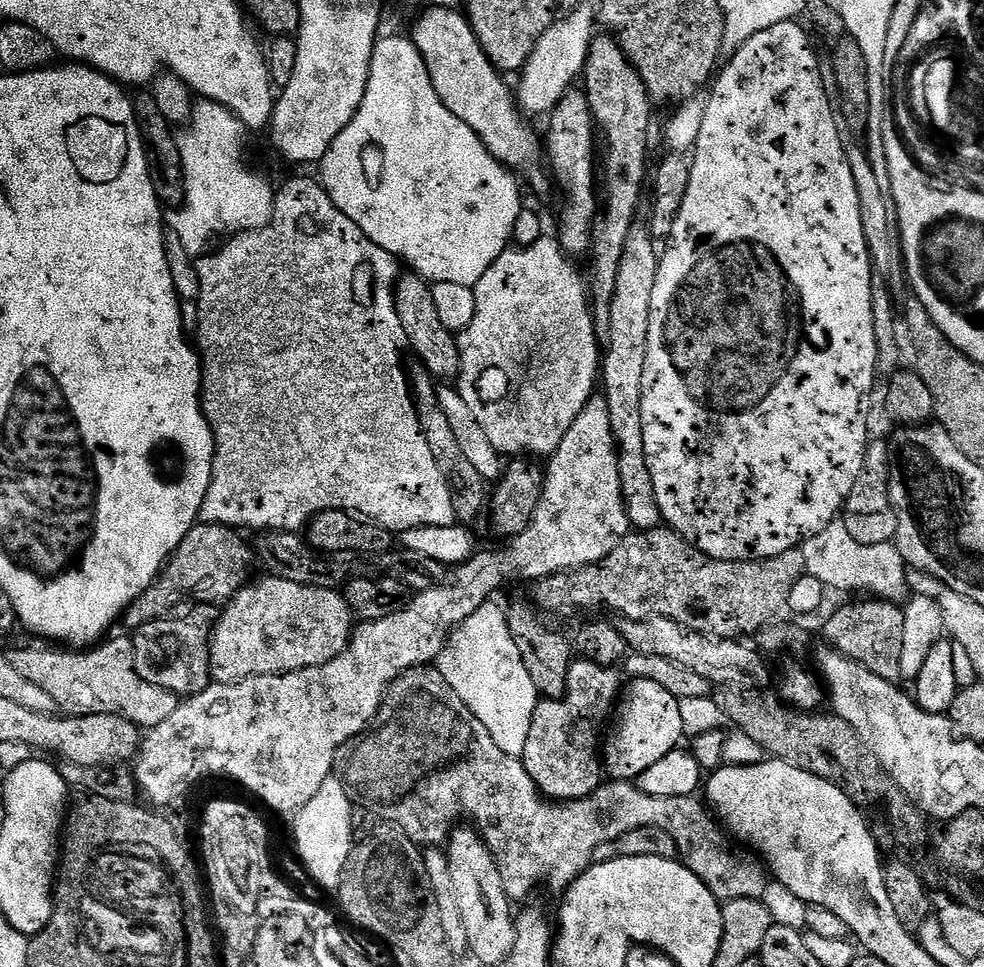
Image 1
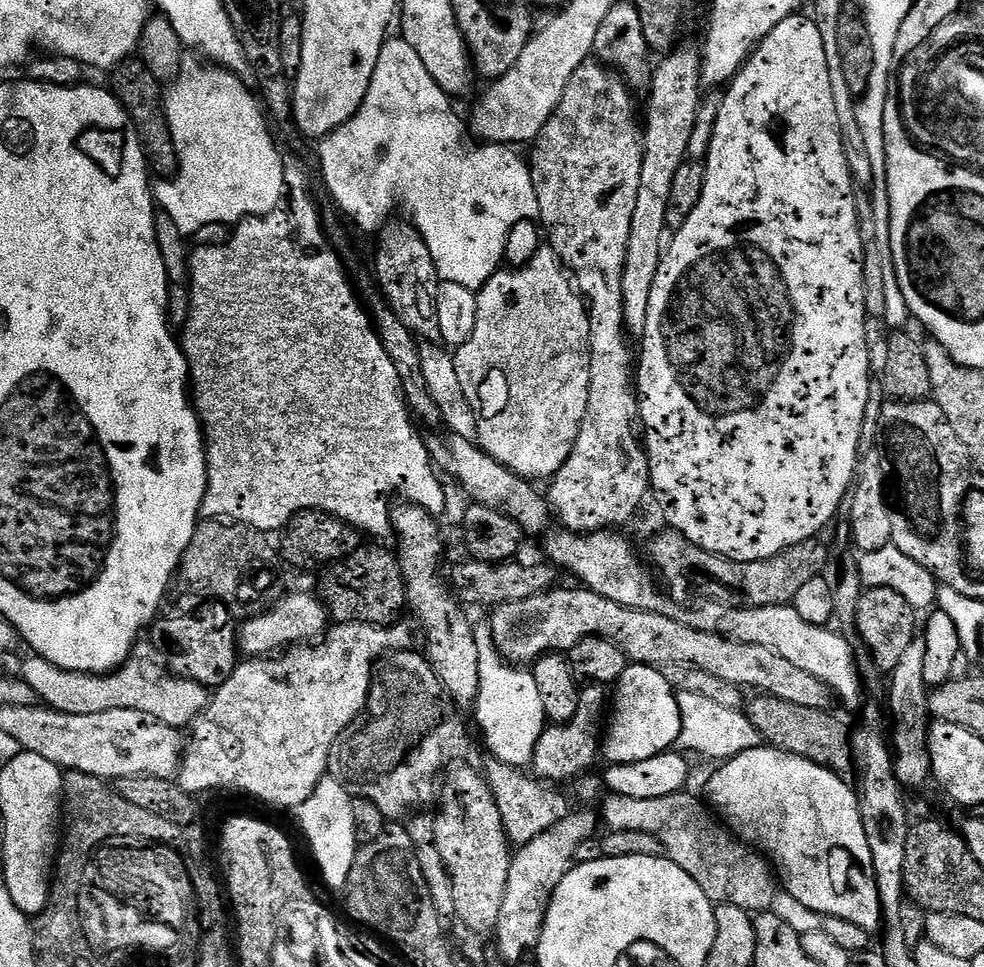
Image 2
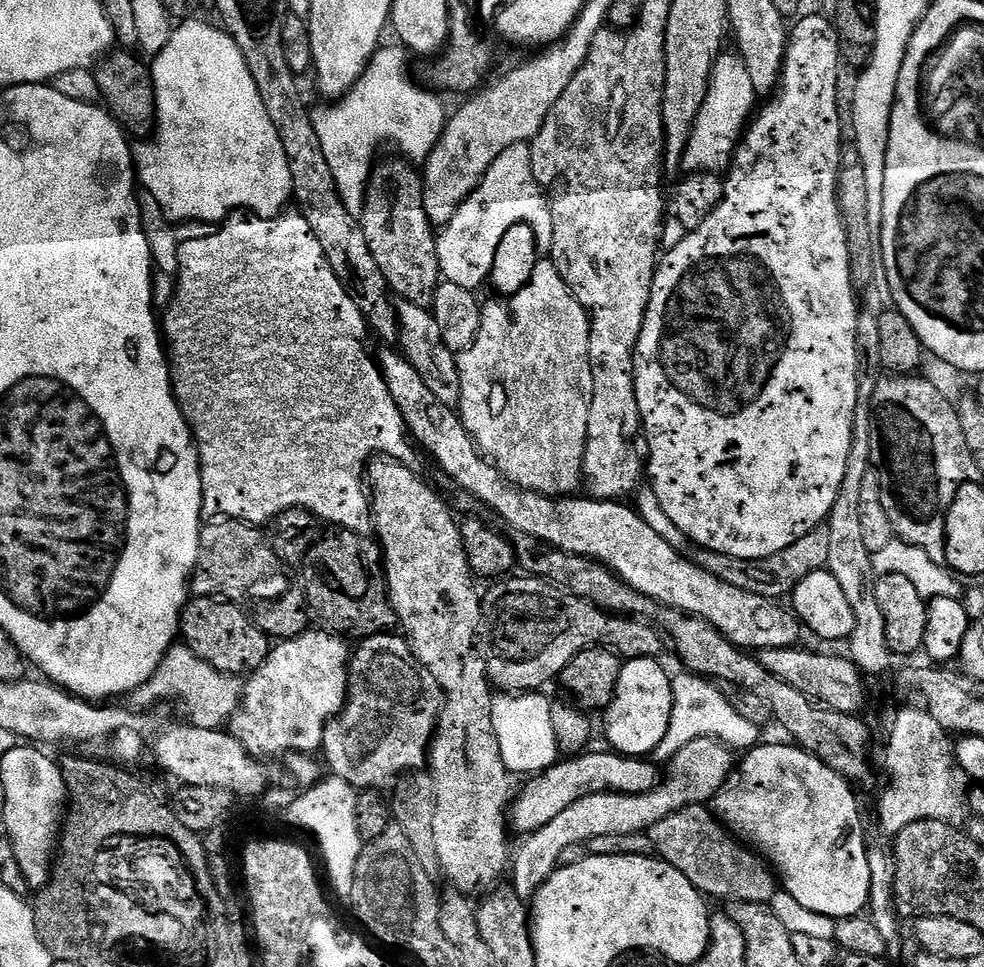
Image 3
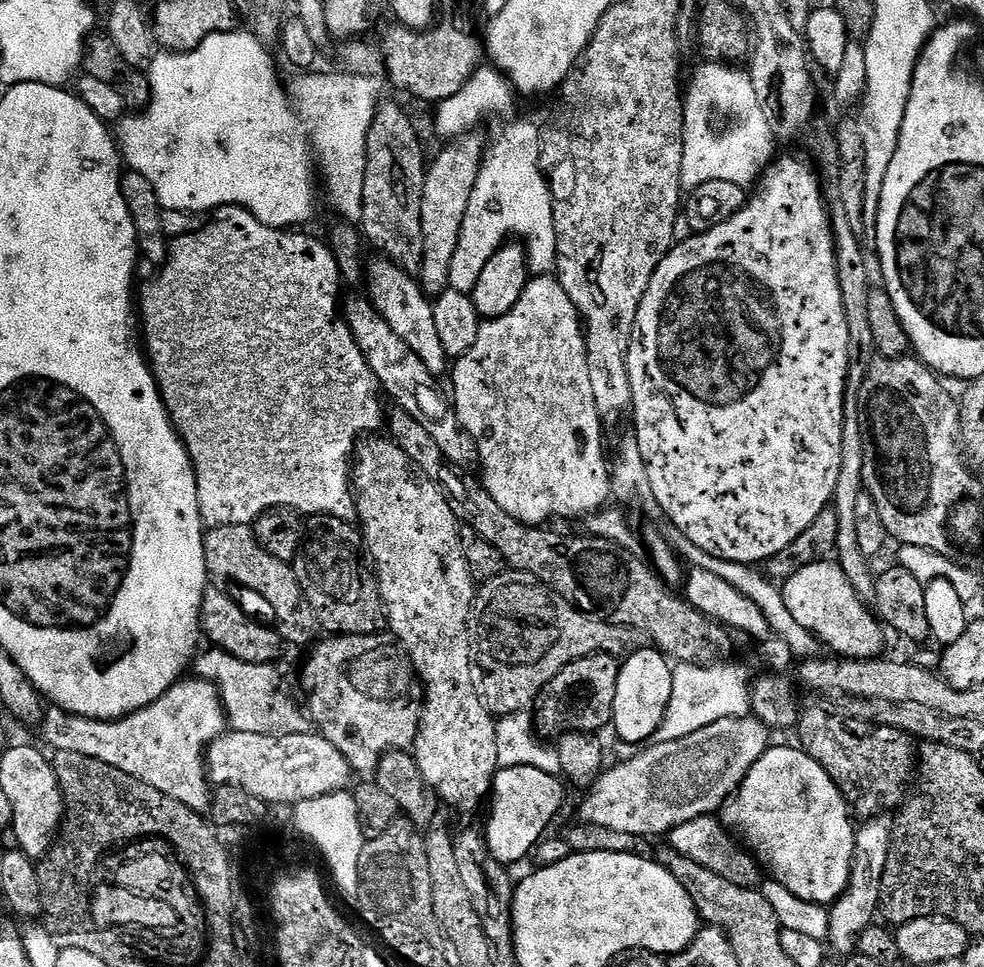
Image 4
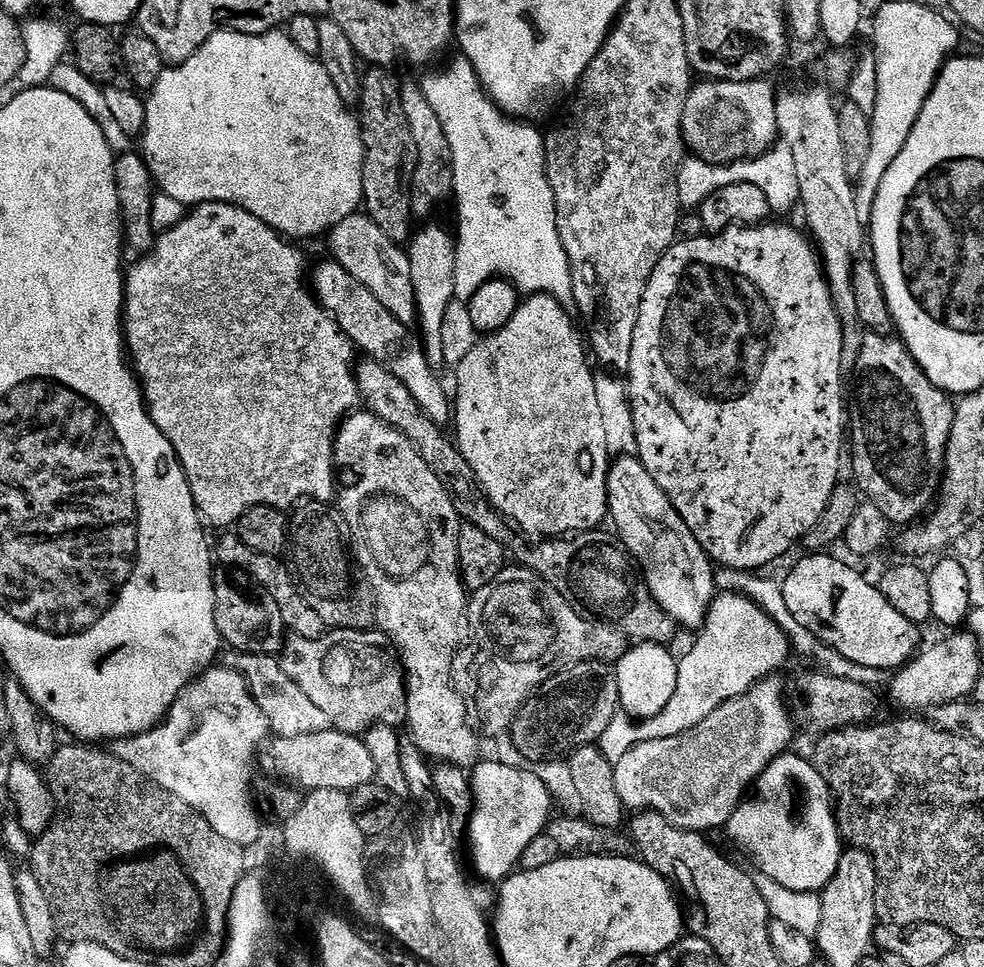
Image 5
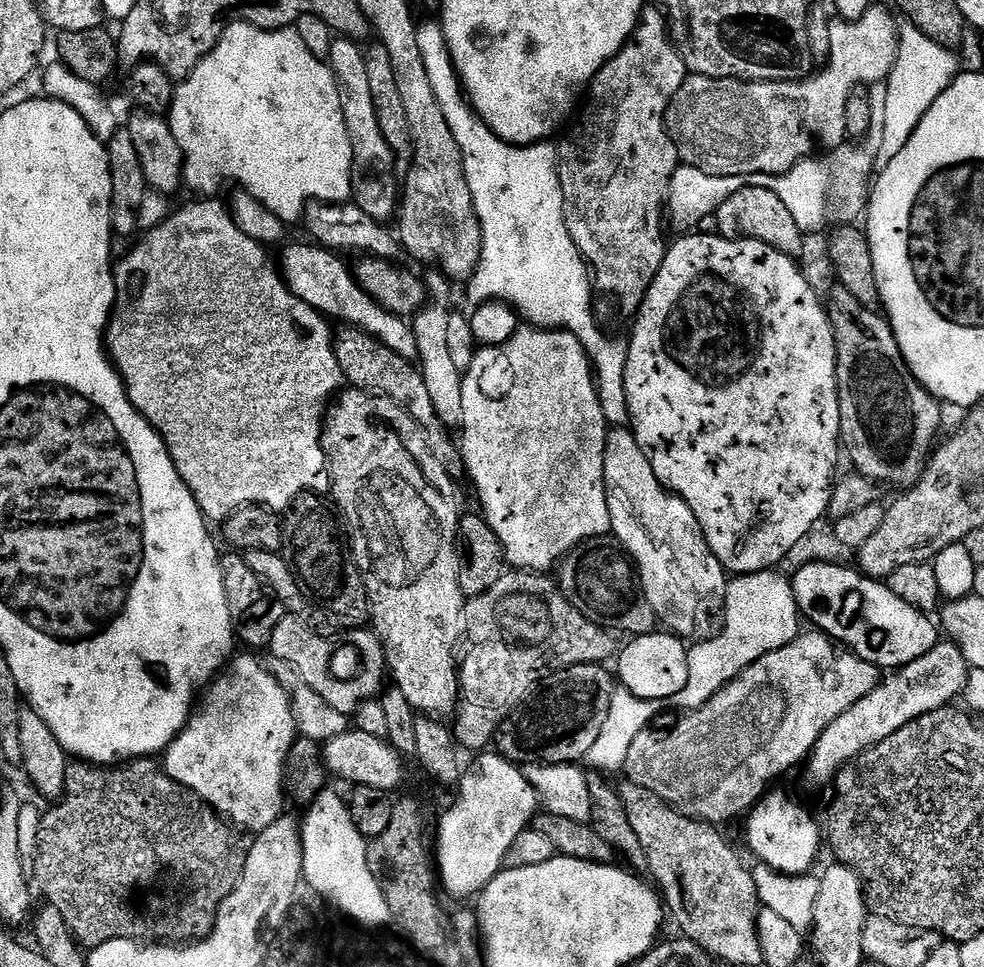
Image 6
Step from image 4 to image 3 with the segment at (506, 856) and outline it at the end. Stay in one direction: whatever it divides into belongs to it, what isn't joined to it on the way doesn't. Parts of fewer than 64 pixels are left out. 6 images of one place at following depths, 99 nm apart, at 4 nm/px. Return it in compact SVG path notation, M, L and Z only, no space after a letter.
M613 750L606 752L585 751L571 758L561 759L544 772L533 775L532 780L520 793L515 793L510 804L510 824L520 834L537 832L546 822L558 818L566 806L574 806L582 798L590 794L617 792L619 796L637 796L649 792L658 783L658 768L651 759L639 756L624 756Z

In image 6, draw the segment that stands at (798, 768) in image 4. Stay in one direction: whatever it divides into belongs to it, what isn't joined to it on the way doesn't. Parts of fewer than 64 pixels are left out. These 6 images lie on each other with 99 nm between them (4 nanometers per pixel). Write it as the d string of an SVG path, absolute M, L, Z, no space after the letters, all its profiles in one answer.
M769 791L761 796L760 800L747 813L748 820L748 848L768 867L773 868L773 873L780 876L802 876L813 871L812 863L816 860L816 855L820 852L820 840L822 844L822 824L812 817L812 812L808 808L803 808L792 796L787 796L784 792Z

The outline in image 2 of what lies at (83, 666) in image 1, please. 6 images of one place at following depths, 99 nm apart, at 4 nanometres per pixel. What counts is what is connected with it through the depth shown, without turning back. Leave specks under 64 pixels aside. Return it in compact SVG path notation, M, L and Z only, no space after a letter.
M140 642L133 648L128 659L114 672L93 674L90 672L67 672L46 658L28 654L18 671L19 679L25 680L34 690L41 705L58 710L62 714L102 714L106 710L142 710L158 718L166 726L184 730L191 725L200 712L207 707L210 692L198 682L184 676L174 676L162 663L151 643Z

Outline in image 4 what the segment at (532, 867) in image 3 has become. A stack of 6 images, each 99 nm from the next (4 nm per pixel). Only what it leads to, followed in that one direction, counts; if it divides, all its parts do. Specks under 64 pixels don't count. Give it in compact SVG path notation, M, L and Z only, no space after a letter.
M749 714L737 720L710 722L678 742L645 747L624 768L604 770L580 804L579 819L606 830L620 830L647 838L667 837L682 822L719 813L720 807L740 789L754 762L770 747L770 729Z

